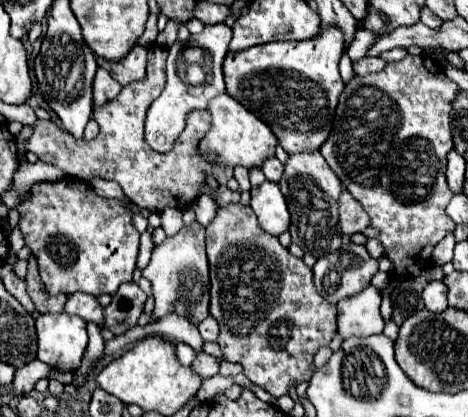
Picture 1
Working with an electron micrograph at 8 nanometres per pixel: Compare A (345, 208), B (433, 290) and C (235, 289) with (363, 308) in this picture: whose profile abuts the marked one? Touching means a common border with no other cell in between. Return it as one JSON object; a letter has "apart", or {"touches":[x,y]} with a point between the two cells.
{"A":"apart","B":"apart","C":{"touches":[336,317]}}

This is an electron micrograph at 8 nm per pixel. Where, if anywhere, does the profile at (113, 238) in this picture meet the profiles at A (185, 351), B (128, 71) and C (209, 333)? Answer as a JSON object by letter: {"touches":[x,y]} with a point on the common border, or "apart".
{"A":"apart","B":"apart","C":"apart"}

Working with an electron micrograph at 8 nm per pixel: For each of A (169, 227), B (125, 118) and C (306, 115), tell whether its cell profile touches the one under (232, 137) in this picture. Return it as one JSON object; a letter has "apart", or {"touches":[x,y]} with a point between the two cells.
{"A":"apart","B":{"touches":[201,154]},"C":{"touches":[254,114]}}

